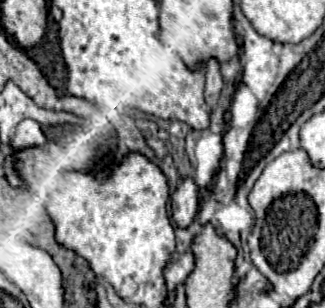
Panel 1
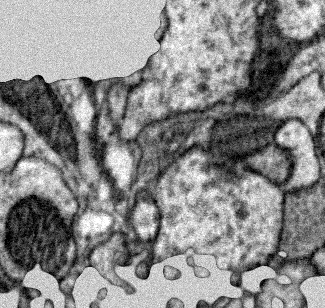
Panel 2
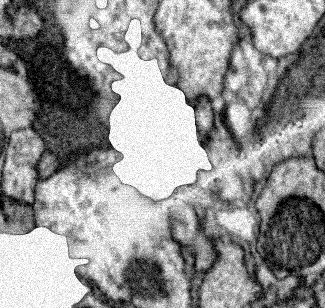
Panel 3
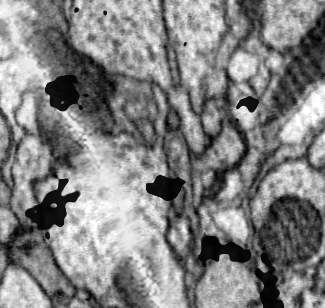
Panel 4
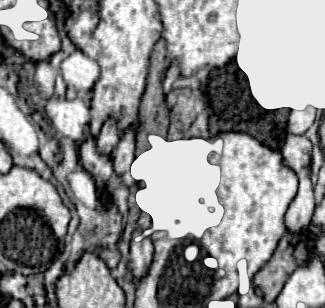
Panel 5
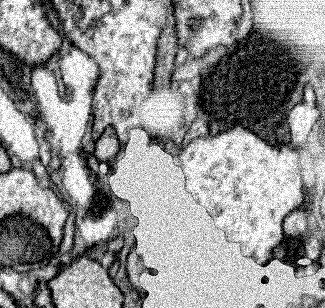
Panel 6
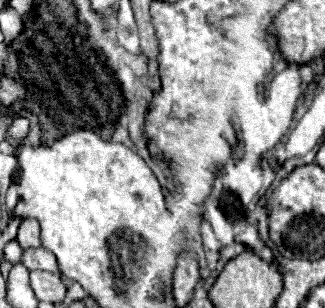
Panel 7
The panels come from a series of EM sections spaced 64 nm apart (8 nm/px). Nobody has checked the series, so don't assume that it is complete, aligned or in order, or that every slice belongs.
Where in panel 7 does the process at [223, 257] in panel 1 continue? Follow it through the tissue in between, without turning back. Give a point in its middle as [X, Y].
[247, 288]

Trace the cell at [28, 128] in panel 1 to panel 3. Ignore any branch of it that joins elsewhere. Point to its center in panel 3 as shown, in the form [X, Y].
[26, 146]

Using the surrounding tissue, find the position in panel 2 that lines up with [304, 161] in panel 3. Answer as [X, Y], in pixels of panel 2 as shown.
[25, 165]

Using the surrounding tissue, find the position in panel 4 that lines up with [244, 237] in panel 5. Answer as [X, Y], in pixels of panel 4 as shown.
[83, 243]

